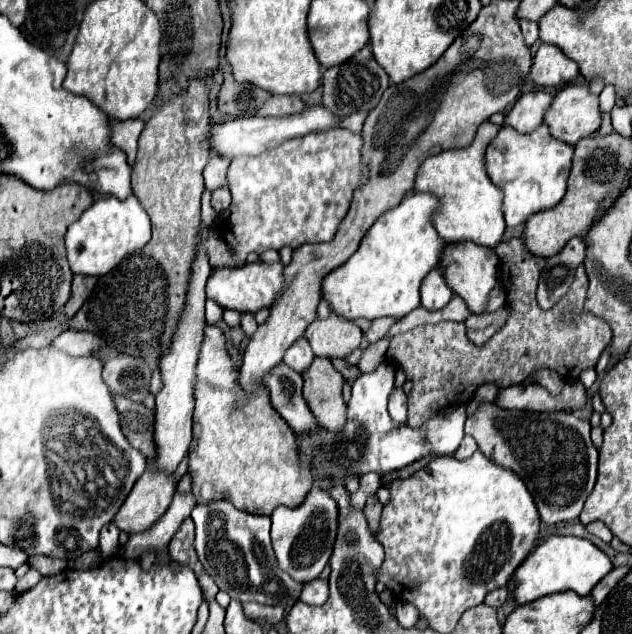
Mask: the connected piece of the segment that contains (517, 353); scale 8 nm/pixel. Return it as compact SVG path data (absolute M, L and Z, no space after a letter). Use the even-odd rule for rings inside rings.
M521 238L501 242L495 252L497 256L501 256L503 280L509 280L505 282L505 290L511 306L511 316L507 324L493 338L489 338L489 342L485 342L483 346L475 346L467 338L463 322L421 324L409 332L391 338L385 358L387 362L397 364L405 372L407 380L413 382L407 418L407 424L411 428L423 426L423 422L433 418L445 406L467 404L481 384L495 382L503 388L521 384L535 368L551 368L565 380L569 368L569 382L575 382L581 370L595 368L601 352L611 342L609 324L585 312L589 280L583 266L577 268L567 296L557 302L555 308L545 312L539 308L535 298L543 258L533 256ZM563 314L565 318L561 318Z

